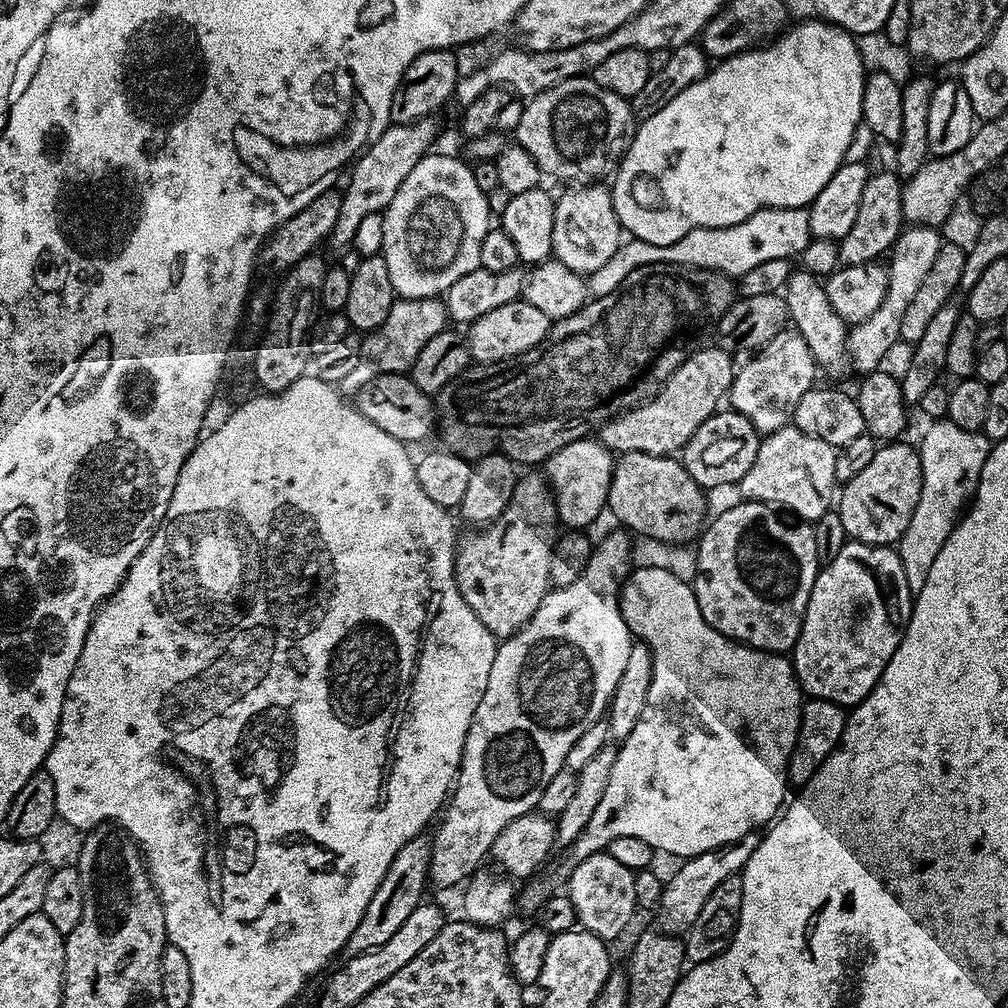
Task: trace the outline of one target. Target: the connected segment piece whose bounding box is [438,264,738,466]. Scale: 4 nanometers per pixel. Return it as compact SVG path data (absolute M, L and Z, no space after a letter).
M678 264L638 266L610 294L589 299L584 307L579 312L575 312L573 316L567 316L555 321L548 333L545 334L544 340L532 349L496 363L473 363L461 376L454 378L446 385L438 393L438 436L440 432L440 440L442 442L440 444L443 450L452 452L454 455L458 455L469 462L475 462L481 456L489 456L495 452L501 452L503 456L509 456L520 466L523 466L523 464L543 465L555 452L562 450L562 446L587 437L591 433L588 432L591 428L592 431L599 429L601 424L612 419L613 416L619 416L622 412L628 412L631 408L645 404L650 398L657 396L662 390L664 383L678 370L678 366L682 366L682 362L686 362L686 358L690 358L695 352L705 347L707 340L704 339L707 336L709 339L715 333L718 322L726 314L726 310L730 310L730 306L736 299L738 299L737 285L734 283L733 277L726 275L724 272L715 272L705 268L695 268L692 265Z

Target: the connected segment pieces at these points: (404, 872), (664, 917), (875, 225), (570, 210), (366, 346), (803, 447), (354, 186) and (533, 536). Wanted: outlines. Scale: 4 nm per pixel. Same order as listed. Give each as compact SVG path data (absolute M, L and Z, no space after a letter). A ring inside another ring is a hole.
M427 835L415 836L398 854L394 854L394 862L390 862L390 870L386 870L386 878L378 882L378 890L374 890L374 898L370 898L370 906L366 906L366 914L362 914L362 922L354 926L354 934L350 934L348 956L357 956L360 952L368 952L372 948L382 946L394 933L402 927L402 922L425 899L424 887L429 887L430 854L432 842Z
M753 834L743 836L733 844L725 844L723 848L706 850L706 854L687 857L681 863L684 865L672 877L667 877L658 909L659 927L664 932L671 934L687 932L689 926L694 922L694 918L698 918L702 906L706 906L706 898L710 898L710 894L714 894L714 886L718 886L718 882L726 882L726 878L741 875L750 854L754 854L754 850L759 844L760 836Z
M873 171L868 177L866 187L862 189L862 198L858 201L858 218L854 218L854 226L850 226L850 234L843 236L838 241L840 246L840 263L846 264L871 264L881 259L880 255L887 253L899 238L905 227L904 219L904 184L895 171Z
M600 182L565 188L568 189L561 196L555 197L552 256L570 266L570 270L591 274L606 266L622 247L622 229L614 212L612 189Z
M397 298L390 306L390 314L386 314L386 322L375 332L369 332L363 337L360 345L360 357L354 365L351 374L346 374L338 386L344 394L355 394L362 386L369 384L374 378L391 372L407 373L418 358L422 346L434 338L434 334L445 331L449 323L448 311L440 298L430 300L405 300ZM349 392L349 393L348 393Z
M794 426L779 428L761 439L758 458L754 458L754 466L750 466L750 470L746 470L746 474L741 478L738 491L744 500L759 500L761 504L773 505L805 522L814 522L822 518L822 514L826 514L834 504L834 493L838 488L834 474L836 454L837 449L822 442L822 438L814 438Z
M429 118L413 124L392 124L360 153L351 165L352 177L349 178L348 185L343 185L342 211L338 213L338 222L334 222L334 230L328 235L327 247L338 248L337 250L351 248L354 233L362 218L383 212L390 206L394 194L398 194L398 186L406 182L406 174L418 166L423 156L429 155L431 148L428 147L436 140L436 122Z
M521 475L514 486L514 494L510 498L508 508L502 510L502 514L497 520L493 520L491 524L485 524L479 530L469 532L472 532L469 536L461 535L459 537L456 546L456 589L462 594L466 606L470 606L470 610L474 610L474 614L478 614L478 622L482 622L482 626L486 626L486 630L490 630L490 634L496 637L497 641L507 640L508 637L513 636L519 628L530 620L534 610L538 610L538 606L542 606L544 595L550 591L548 582L550 578L550 554L552 553L552 547L556 544L558 535L558 517L556 515L556 500L552 497L552 489L549 488L547 479L543 475Z

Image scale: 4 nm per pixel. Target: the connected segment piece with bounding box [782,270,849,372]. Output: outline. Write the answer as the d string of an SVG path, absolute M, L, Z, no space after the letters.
M793 270L782 289L782 295L788 307L788 319L795 331L806 338L806 346L810 346L810 354L814 354L817 365L823 371L825 368L832 372L846 364L849 325L836 313L834 306L830 306L821 277L803 270Z

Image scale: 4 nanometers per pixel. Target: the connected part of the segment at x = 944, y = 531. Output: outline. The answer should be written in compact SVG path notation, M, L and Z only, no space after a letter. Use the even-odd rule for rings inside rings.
M941 424L930 425L925 430L920 444L918 443L922 462L922 494L910 518L910 526L898 541L902 570L913 594L920 592L922 586L926 586L926 578L930 574L930 566L934 566L934 558L938 558L938 550L942 550L946 538L950 538L966 505L976 494L980 468L984 465L983 451L955 452L954 449L948 448L944 452L945 425ZM944 472L948 476L944 476Z

